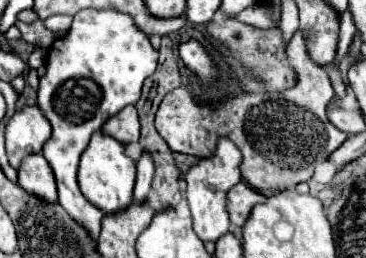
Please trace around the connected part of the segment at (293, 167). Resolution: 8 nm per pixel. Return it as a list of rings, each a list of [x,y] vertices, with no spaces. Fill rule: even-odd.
[[[299,31],[287,47],[287,61],[295,73],[297,83],[279,93],[237,93],[221,99],[219,103],[199,103],[191,91],[179,87],[165,95],[157,117],[155,129],[169,143],[171,151],[195,157],[207,157],[215,151],[219,137],[229,137],[243,153],[241,175],[261,193],[281,191],[309,181],[317,163],[325,161],[349,133],[339,131],[327,119],[327,103],[335,91],[323,67],[315,67],[303,51],[303,35]]]

